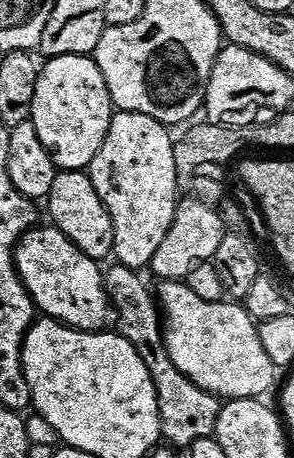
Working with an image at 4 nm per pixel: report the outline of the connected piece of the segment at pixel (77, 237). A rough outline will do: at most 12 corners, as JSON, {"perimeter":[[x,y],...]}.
{"perimeter":[[59,171],[49,222],[89,257],[114,254],[112,217],[86,171]]}

